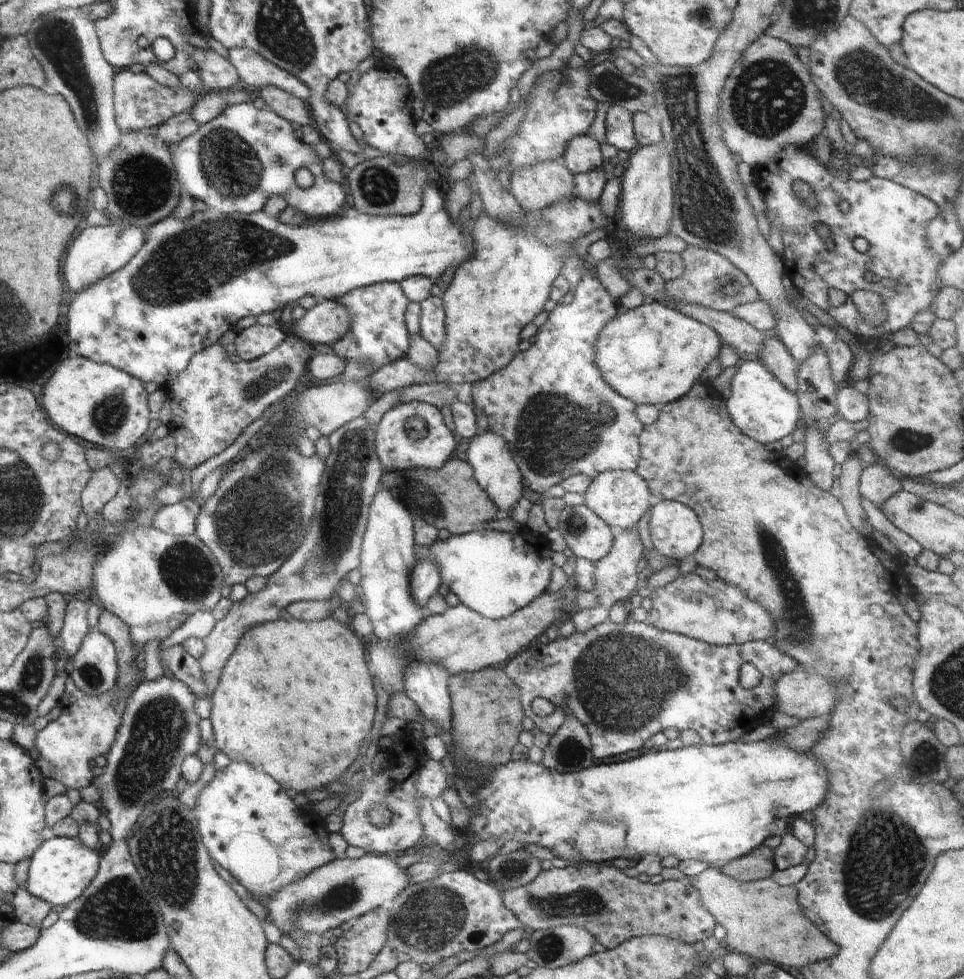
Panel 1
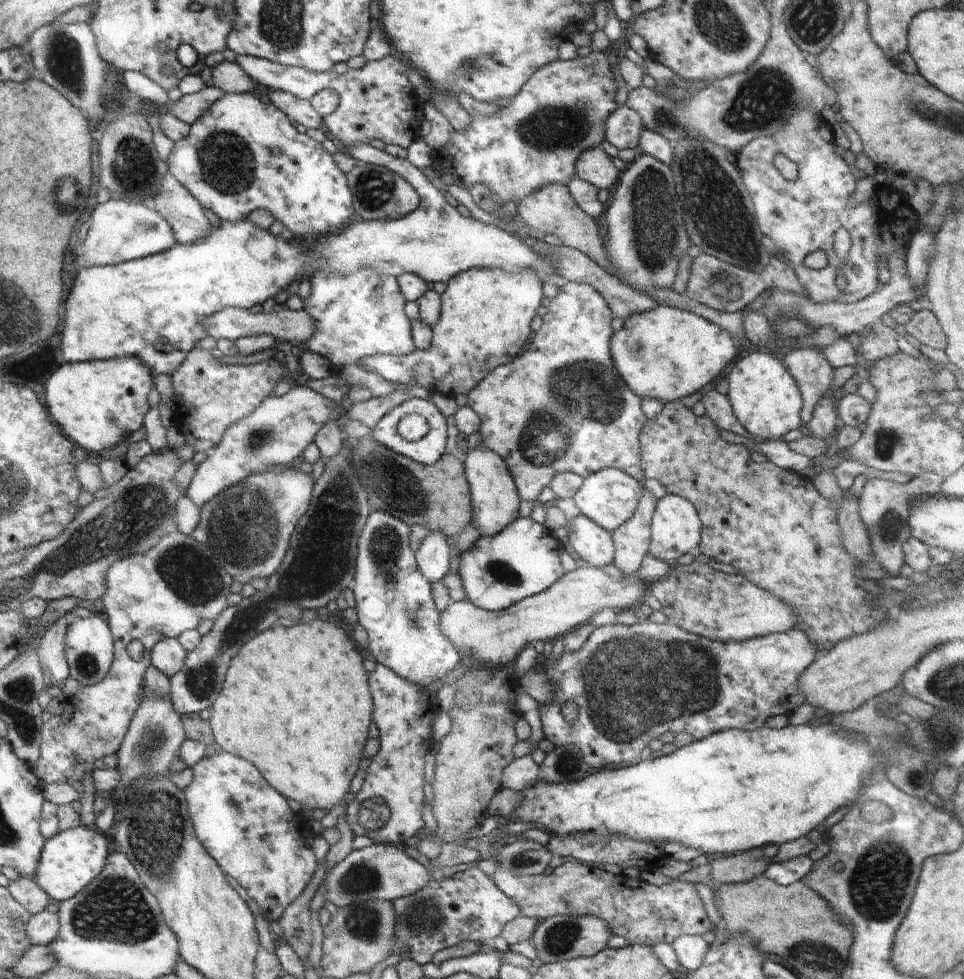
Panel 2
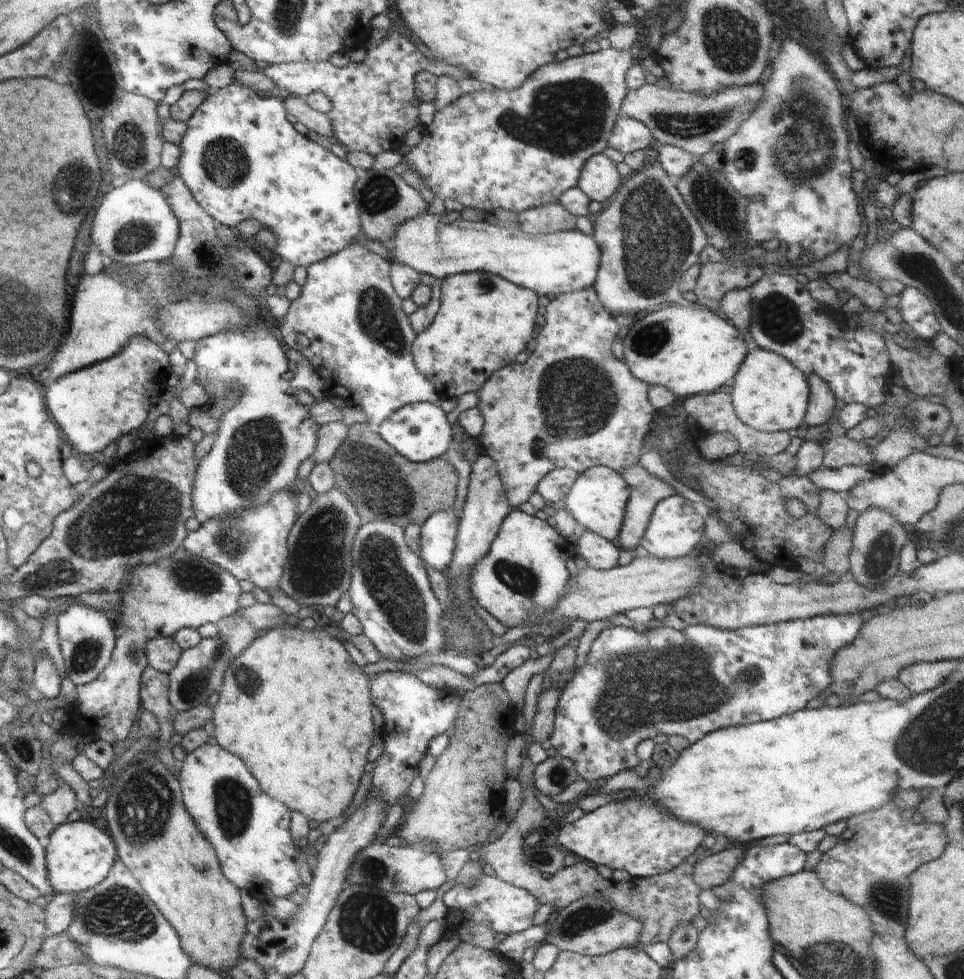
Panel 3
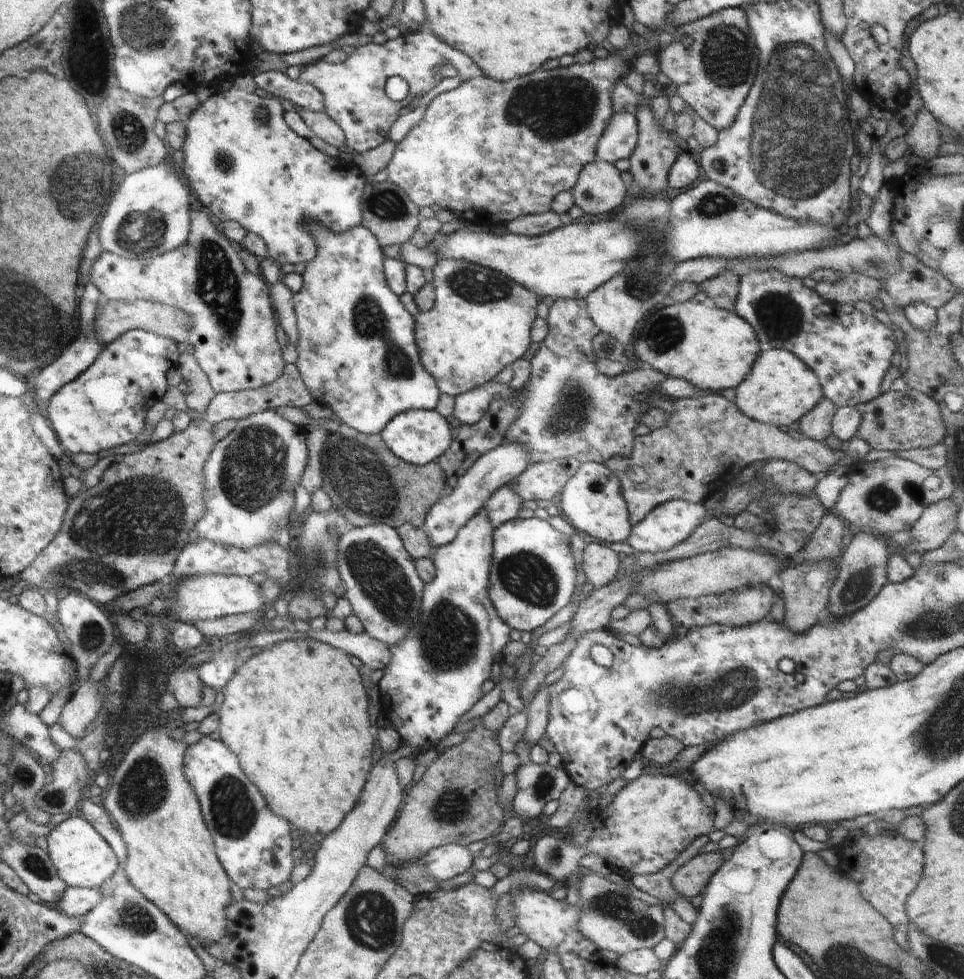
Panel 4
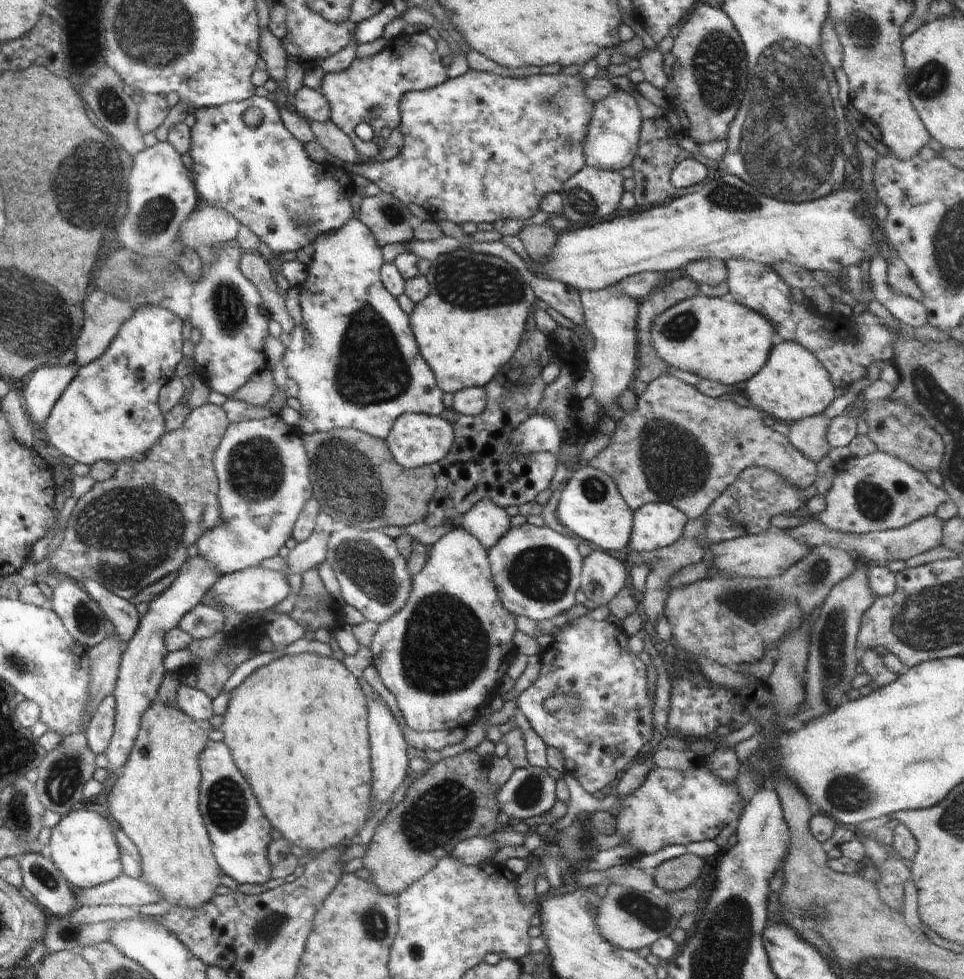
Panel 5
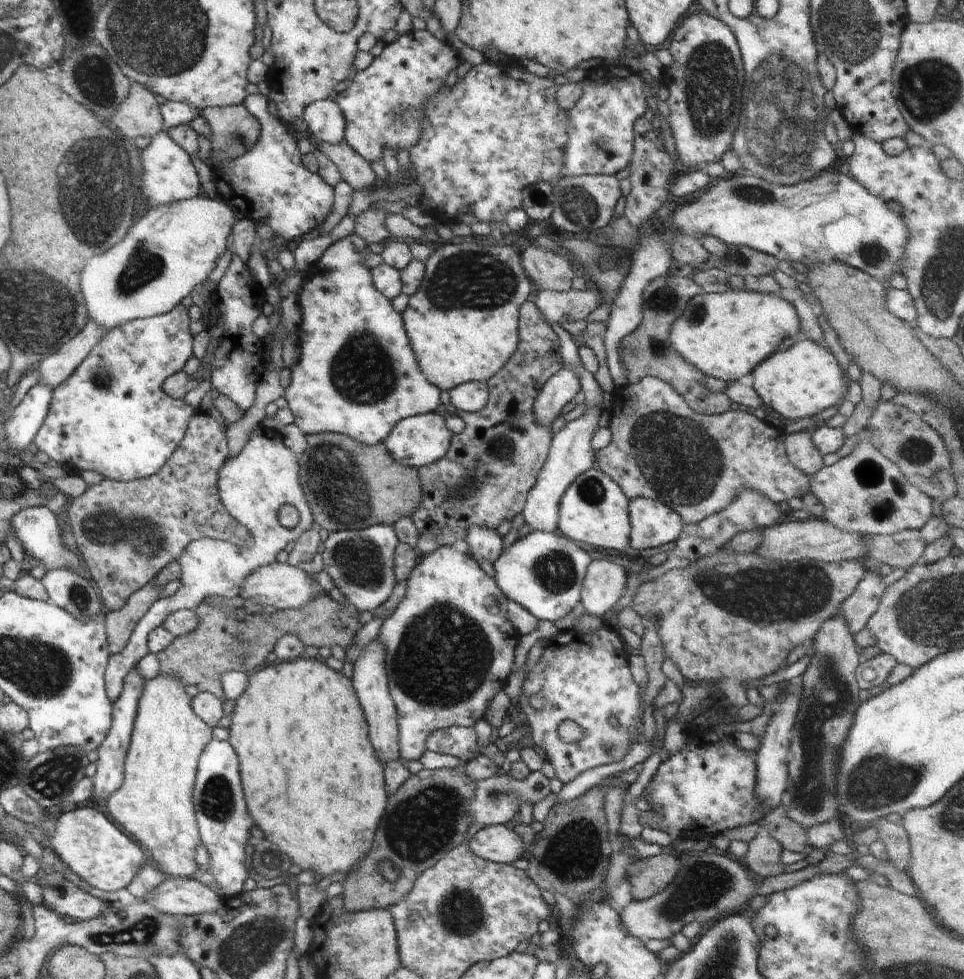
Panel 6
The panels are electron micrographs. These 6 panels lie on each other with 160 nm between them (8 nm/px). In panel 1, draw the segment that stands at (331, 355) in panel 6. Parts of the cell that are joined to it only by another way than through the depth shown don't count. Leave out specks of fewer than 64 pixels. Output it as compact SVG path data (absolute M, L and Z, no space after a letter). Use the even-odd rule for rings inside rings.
M396 282L370 284L366 288L354 288L344 296L336 298L350 314L350 331L338 342L331 345L338 357L345 362L361 359L378 370L396 360L404 360L409 348L410 332L405 324L405 311L409 301Z

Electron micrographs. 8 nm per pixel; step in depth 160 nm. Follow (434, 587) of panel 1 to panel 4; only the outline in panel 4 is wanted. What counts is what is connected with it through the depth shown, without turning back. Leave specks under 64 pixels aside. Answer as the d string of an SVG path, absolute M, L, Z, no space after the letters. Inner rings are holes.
M516 443L500 444L495 449L481 454L470 468L458 479L453 490L436 504L433 504L425 516L427 537L435 548L450 544L459 530L470 520L501 486L514 481L530 464L529 453L522 445Z

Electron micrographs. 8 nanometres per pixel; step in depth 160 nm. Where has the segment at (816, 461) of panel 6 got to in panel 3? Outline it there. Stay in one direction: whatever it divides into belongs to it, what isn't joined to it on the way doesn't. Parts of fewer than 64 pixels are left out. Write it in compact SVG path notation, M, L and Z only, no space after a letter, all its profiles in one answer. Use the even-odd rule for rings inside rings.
M808 373L805 375L809 384L808 408L803 418L808 426L820 425L828 422L834 412L835 394L817 374Z

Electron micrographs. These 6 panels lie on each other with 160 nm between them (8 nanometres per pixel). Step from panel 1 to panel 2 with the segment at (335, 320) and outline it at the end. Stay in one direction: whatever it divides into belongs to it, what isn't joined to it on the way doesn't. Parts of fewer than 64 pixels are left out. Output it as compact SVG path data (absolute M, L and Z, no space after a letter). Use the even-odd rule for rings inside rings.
M286 306L277 307L270 313L252 314L249 309L230 308L209 317L205 321L208 335L218 339L236 340L240 337L256 336L259 334L272 335L277 343L282 341L298 344L307 341L315 332L316 321L304 310L293 311Z

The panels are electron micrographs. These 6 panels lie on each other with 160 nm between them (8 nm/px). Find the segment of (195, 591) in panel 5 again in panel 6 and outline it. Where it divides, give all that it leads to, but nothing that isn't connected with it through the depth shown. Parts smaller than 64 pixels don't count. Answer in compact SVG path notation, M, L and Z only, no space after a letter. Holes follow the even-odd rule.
M136 668L132 669L130 674L123 680L123 690L118 700L114 702L114 720L111 724L111 730L107 734L106 740L98 748L98 759L96 761L97 771L93 776L93 794L98 798L105 799L122 784L125 771L125 758L130 746L134 721L138 712L139 700L141 699L145 684L145 679Z

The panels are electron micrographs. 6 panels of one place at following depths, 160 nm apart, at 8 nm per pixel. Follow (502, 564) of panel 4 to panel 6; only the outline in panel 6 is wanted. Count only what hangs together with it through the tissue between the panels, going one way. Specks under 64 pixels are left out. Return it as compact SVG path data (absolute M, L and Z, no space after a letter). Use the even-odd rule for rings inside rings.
M533 530L500 553L493 562L493 579L509 601L519 604L538 620L555 621L568 614L581 601L582 583L590 561L590 555L571 538L553 532ZM546 552L562 554L558 556L558 562L568 564L568 574L560 570L556 578L556 566L550 566L550 562L546 562ZM540 574L543 582L540 582Z

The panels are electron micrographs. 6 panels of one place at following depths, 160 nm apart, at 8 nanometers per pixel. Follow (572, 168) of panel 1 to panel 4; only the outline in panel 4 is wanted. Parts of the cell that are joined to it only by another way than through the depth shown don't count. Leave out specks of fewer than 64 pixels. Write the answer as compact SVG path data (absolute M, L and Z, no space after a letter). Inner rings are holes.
M592 161L580 171L571 193L586 214L610 214L627 201L627 187L620 171L606 161Z

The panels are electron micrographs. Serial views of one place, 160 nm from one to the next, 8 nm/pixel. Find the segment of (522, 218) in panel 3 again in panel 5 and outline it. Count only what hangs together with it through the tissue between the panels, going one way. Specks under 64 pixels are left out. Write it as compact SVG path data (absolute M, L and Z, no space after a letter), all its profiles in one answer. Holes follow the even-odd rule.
M548 223L525 225L518 233L524 250L528 252L535 266L539 265L552 250L557 241L557 232Z

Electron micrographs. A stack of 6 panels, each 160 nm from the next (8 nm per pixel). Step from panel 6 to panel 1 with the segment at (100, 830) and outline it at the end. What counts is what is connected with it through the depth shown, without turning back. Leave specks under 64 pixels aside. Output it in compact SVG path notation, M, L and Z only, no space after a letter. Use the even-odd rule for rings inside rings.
M56 836L51 840L45 839L43 845L33 854L30 859L28 876L26 876L26 890L46 902L50 902L54 909L61 909L71 905L76 898L83 895L84 890L91 885L92 878L99 873L98 864L100 856L94 849L82 846L78 840L70 840L69 837Z

